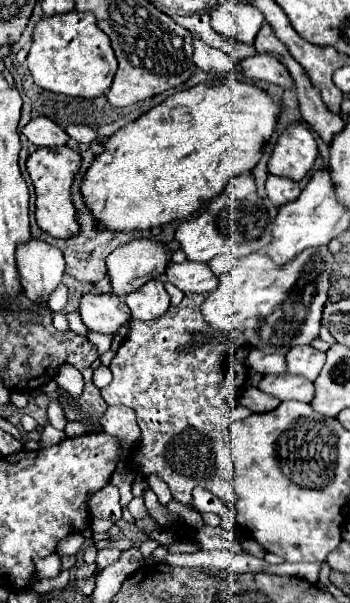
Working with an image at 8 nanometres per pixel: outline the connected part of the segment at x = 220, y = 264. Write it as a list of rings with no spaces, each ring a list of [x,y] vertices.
[[[214,256],[210,262],[208,262],[210,270],[216,274],[216,276],[222,276],[224,272],[230,272],[234,266],[236,266],[236,258],[232,256]]]

